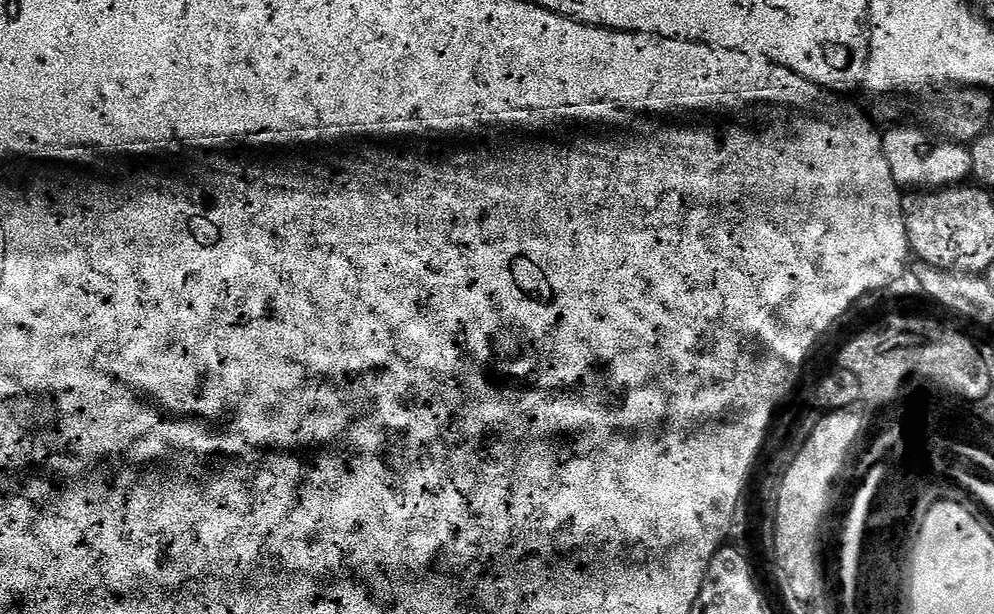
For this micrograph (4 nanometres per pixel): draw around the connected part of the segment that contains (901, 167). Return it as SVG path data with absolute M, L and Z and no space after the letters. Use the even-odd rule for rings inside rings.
M904 126L889 127L892 129L888 133L885 131L882 136L885 145L890 146L891 176L894 178L897 187L904 190L911 188L935 190L961 185L971 177L973 167L969 147L952 142L932 144L928 140L929 133L923 127L900 127Z

